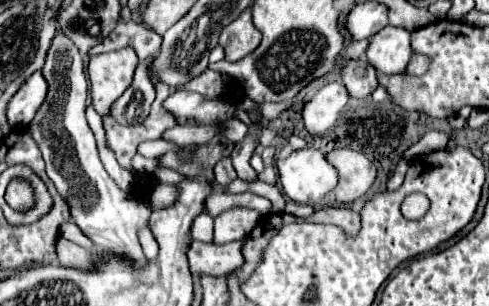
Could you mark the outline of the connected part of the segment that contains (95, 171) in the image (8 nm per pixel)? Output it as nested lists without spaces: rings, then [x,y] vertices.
[[[56,35],[46,53],[42,71],[50,89],[30,127],[34,139],[38,141],[38,147],[42,149],[48,177],[62,193],[62,197],[70,201],[72,221],[82,229],[86,237],[90,237],[102,251],[126,257],[144,267],[146,257],[138,241],[138,231],[142,227],[148,227],[152,211],[142,201],[136,201],[128,191],[122,193],[98,157],[96,139],[84,115],[88,101],[88,73],[78,47],[68,37]]]

